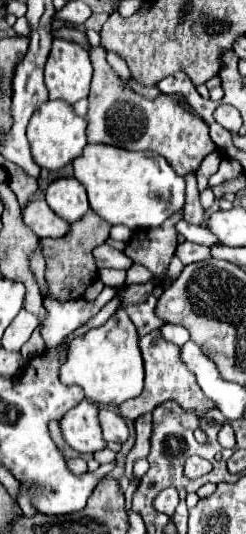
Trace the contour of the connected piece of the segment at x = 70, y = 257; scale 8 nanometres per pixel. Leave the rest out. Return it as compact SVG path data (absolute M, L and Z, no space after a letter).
M88 210L78 222L72 224L70 234L62 238L44 238L42 240L42 252L46 258L46 282L48 282L48 296L54 296L58 300L74 300L84 294L84 290L98 280L98 268L96 260L92 256L92 250L108 240L112 224L98 218L92 210Z

